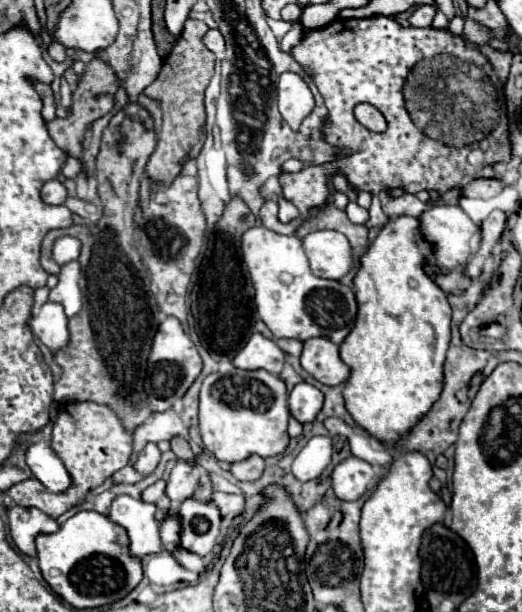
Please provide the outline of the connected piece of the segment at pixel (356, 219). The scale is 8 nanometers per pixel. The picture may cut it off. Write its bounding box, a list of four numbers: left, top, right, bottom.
[346,202,368,224]

